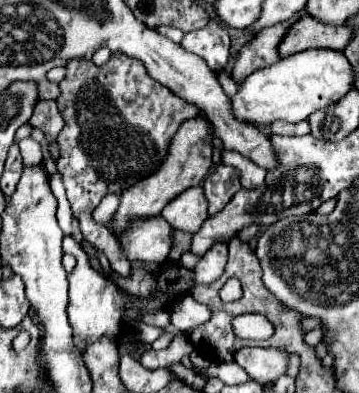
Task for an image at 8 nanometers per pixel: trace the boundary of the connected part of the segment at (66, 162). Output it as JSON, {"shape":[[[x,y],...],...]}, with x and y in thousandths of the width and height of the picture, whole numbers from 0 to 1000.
{"shape":[[[315,135],[304,160],[287,170],[270,170],[259,155],[203,150],[181,176],[187,191],[164,211],[170,242],[159,252],[181,298],[181,323],[159,349],[159,435],[170,440],[231,608],[298,649],[309,684],[326,700],[354,705],[365,695],[365,669],[337,649],[315,598],[292,588],[287,573],[265,567],[259,532],[276,522],[287,496],[343,491],[370,466],[426,440],[460,405],[465,369],[499,318],[554,293],[554,277],[421,201],[398,160],[359,150],[343,135]]]}

